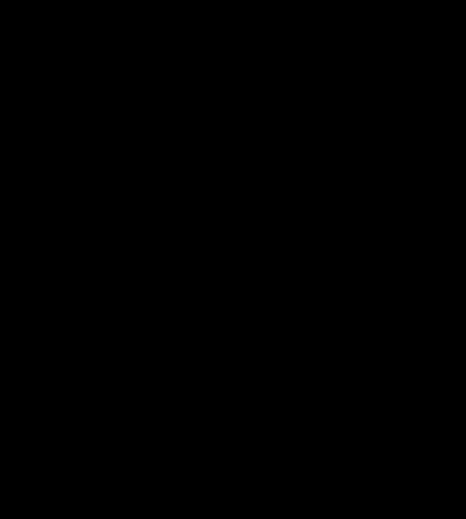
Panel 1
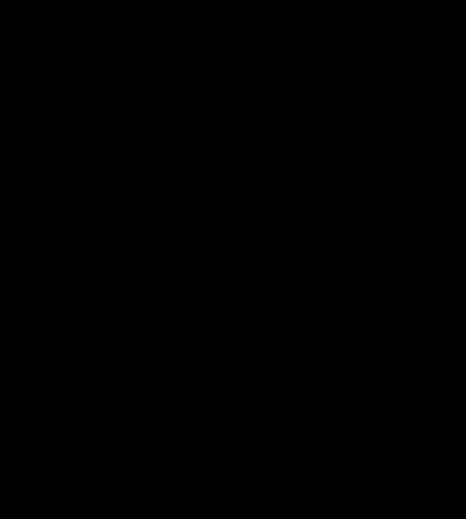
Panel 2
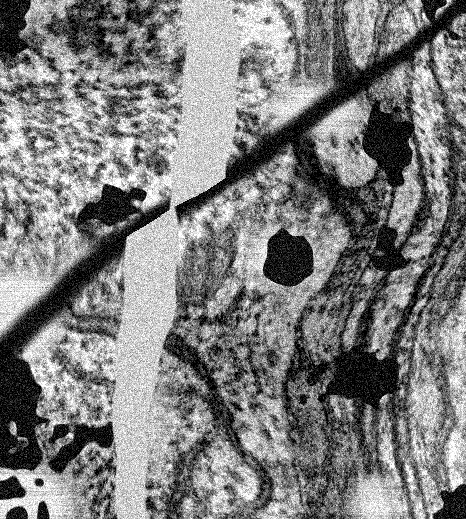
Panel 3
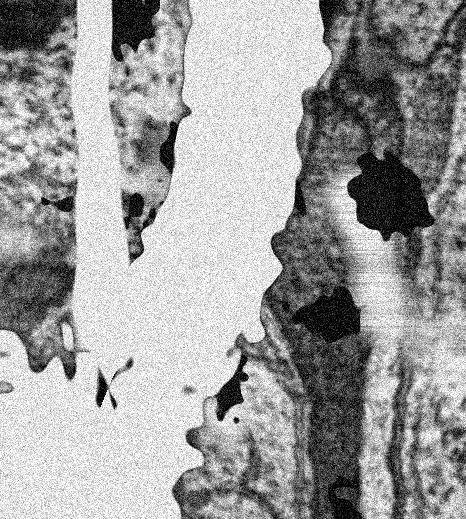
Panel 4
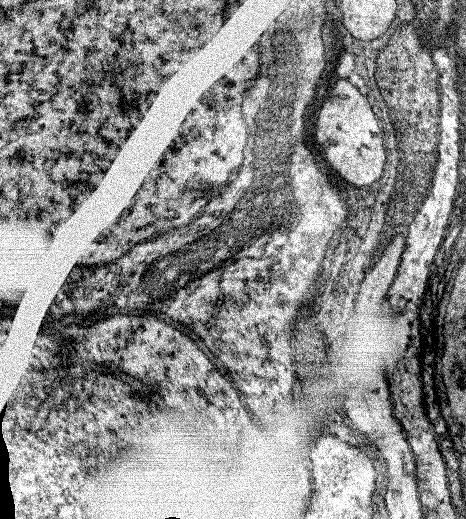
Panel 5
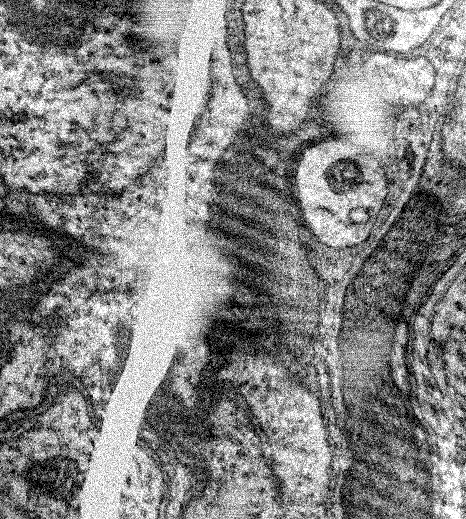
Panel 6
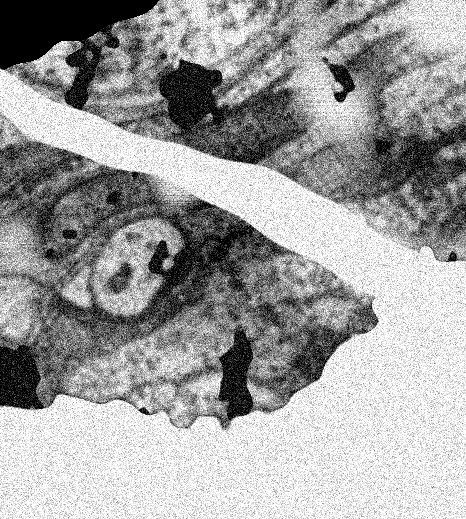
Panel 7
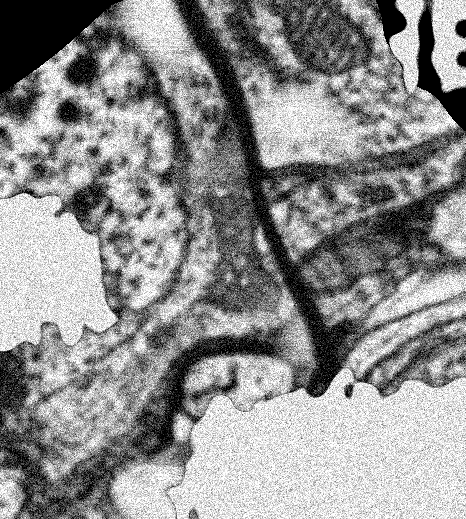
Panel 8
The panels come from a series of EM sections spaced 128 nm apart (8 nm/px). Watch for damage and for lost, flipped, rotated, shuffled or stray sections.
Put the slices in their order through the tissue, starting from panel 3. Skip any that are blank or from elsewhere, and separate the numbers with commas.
3, 5, 8, 7, 4, 6

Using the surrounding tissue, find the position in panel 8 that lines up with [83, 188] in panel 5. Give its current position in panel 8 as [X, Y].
[145, 183]

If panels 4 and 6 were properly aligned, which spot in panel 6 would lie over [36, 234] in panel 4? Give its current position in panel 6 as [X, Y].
[71, 263]

